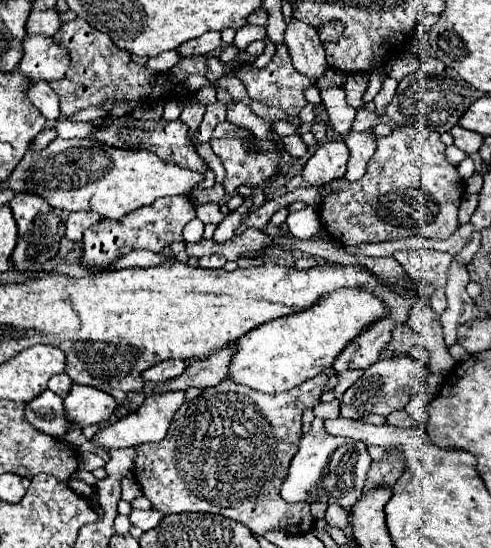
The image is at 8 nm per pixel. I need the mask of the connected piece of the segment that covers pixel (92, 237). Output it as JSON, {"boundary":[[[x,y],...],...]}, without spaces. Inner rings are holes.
{"boundary":[[[161,197],[153,205],[145,209],[137,209],[129,213],[129,217],[121,217],[119,221],[99,221],[83,233],[83,249],[81,249],[81,265],[93,269],[95,273],[105,271],[113,261],[127,255],[133,249],[149,249],[153,253],[161,253],[175,241],[183,241],[181,229],[185,223],[195,219],[195,207],[189,197]]]}

